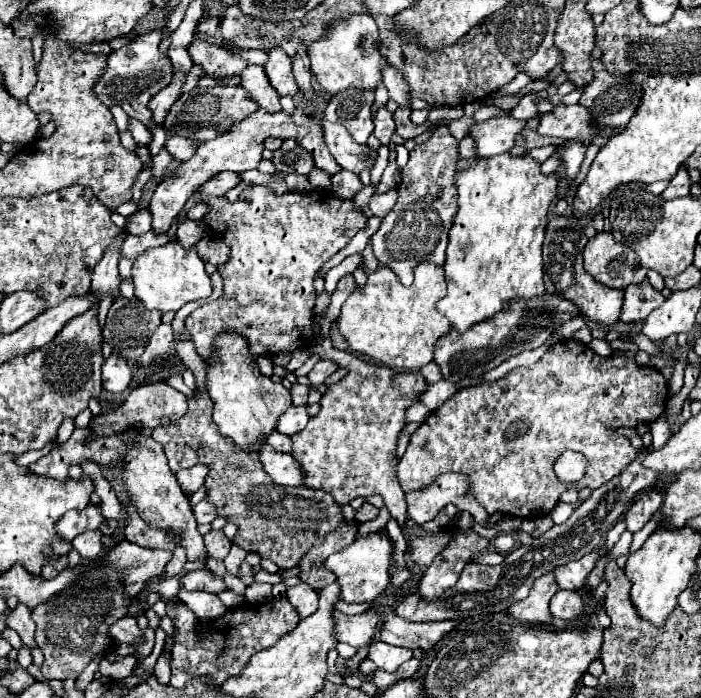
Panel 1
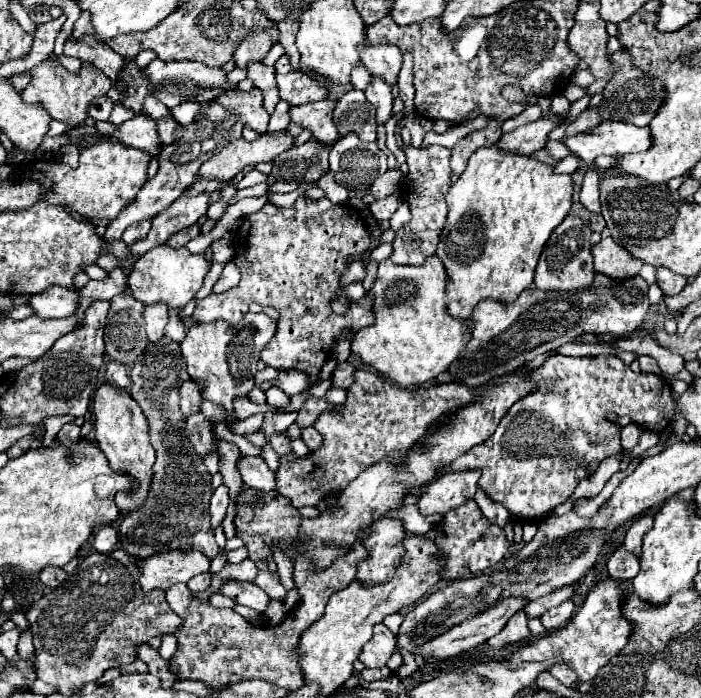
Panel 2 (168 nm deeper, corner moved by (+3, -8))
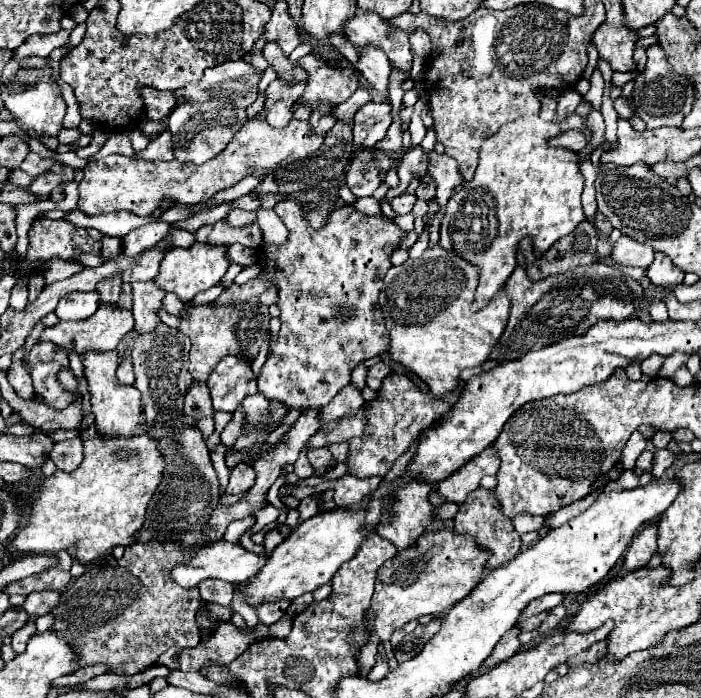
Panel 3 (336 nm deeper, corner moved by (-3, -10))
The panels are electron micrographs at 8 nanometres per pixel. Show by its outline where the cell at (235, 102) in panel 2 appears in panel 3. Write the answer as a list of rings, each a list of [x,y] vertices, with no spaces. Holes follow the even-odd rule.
[[[274,80],[268,86],[268,100],[264,106],[266,118],[270,126],[284,128],[292,120],[292,108],[304,94],[306,82],[296,82],[296,84],[286,84],[284,80]]]

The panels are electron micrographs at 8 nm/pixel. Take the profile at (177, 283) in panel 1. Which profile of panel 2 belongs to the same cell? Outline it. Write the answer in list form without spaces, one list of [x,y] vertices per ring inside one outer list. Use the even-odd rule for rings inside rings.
[[[158,246],[146,252],[138,258],[134,264],[134,270],[128,276],[130,294],[142,302],[142,304],[158,304],[164,302],[170,308],[182,310],[194,294],[202,288],[204,276],[210,270],[210,262],[204,258],[204,254],[190,254],[188,248],[170,248],[170,246]]]

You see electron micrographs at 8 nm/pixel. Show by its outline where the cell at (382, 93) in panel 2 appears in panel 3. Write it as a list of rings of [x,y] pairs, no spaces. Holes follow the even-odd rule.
[[[362,46],[358,50],[358,62],[354,66],[368,84],[382,96],[388,98],[388,76],[390,76],[390,62],[382,50],[376,46]]]

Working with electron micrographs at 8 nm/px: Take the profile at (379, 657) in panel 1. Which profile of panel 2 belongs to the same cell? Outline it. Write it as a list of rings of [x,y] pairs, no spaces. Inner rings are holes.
[[[364,668],[362,670],[362,678],[366,680],[366,682],[372,682],[372,680],[382,680],[382,678],[388,678],[392,674],[392,670],[390,668]]]

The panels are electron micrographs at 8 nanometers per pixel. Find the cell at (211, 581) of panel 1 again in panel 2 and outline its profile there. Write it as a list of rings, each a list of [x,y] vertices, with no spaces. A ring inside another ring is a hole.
[[[226,580],[222,582],[220,594],[230,596],[236,604],[254,608],[256,612],[264,612],[266,604],[268,604],[268,594],[258,588],[254,582],[240,582],[240,580]]]

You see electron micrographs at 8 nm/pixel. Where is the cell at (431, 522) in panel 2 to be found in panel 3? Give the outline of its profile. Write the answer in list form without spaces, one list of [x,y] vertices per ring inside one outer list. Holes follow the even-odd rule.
[[[444,502],[444,504],[438,506],[438,510],[436,510],[436,520],[454,518],[456,512],[458,512],[458,504],[456,504],[456,502]]]

